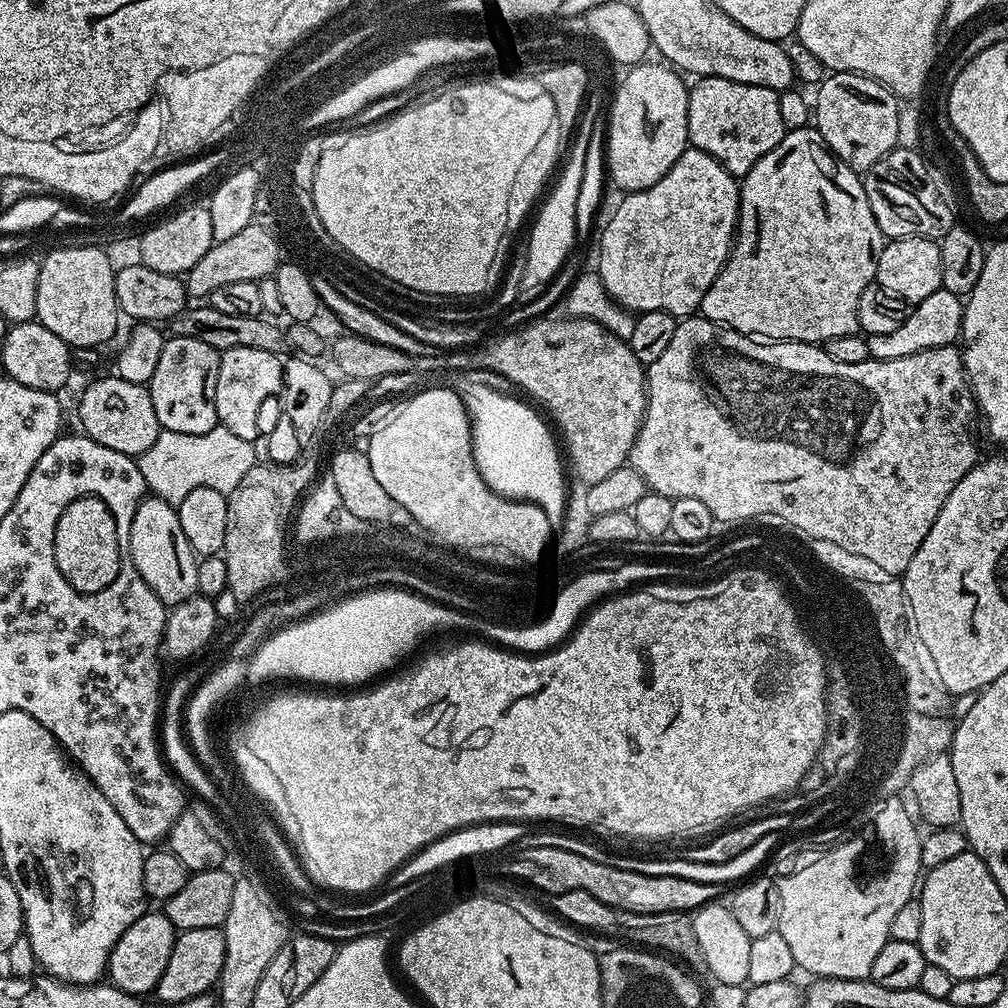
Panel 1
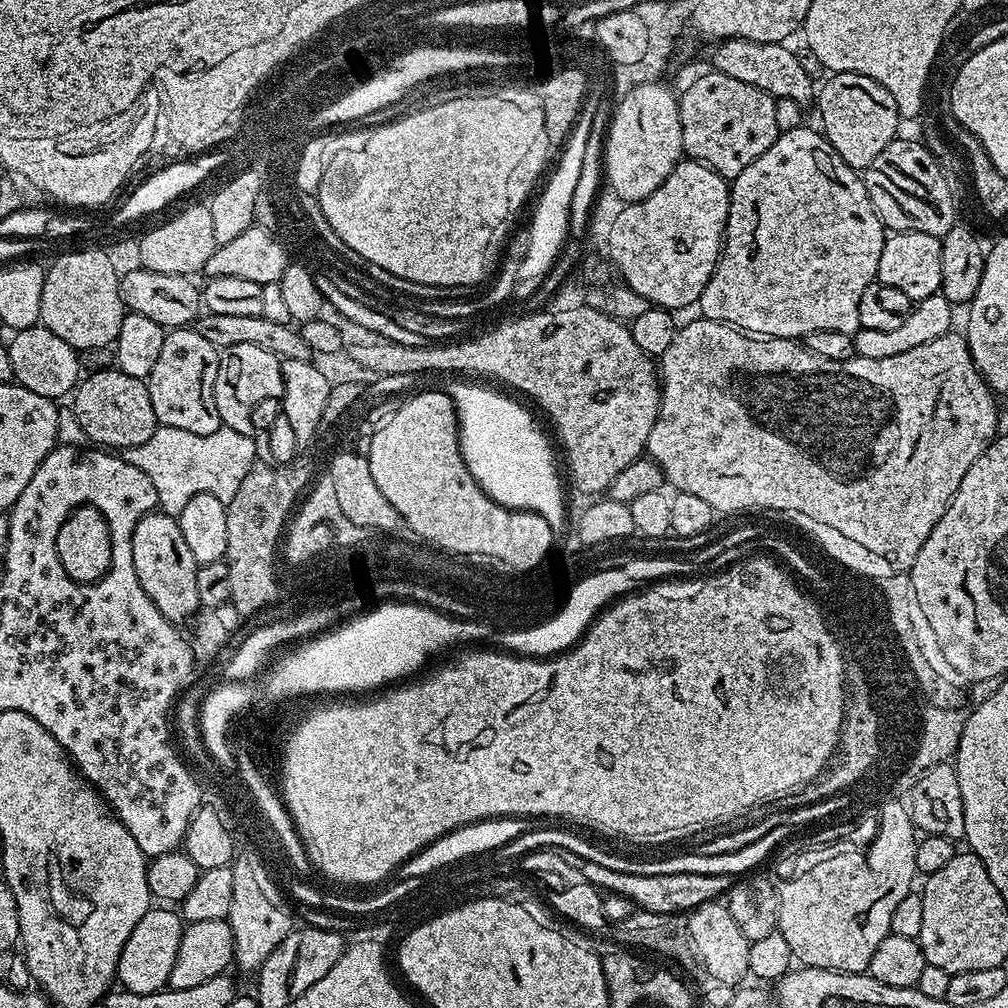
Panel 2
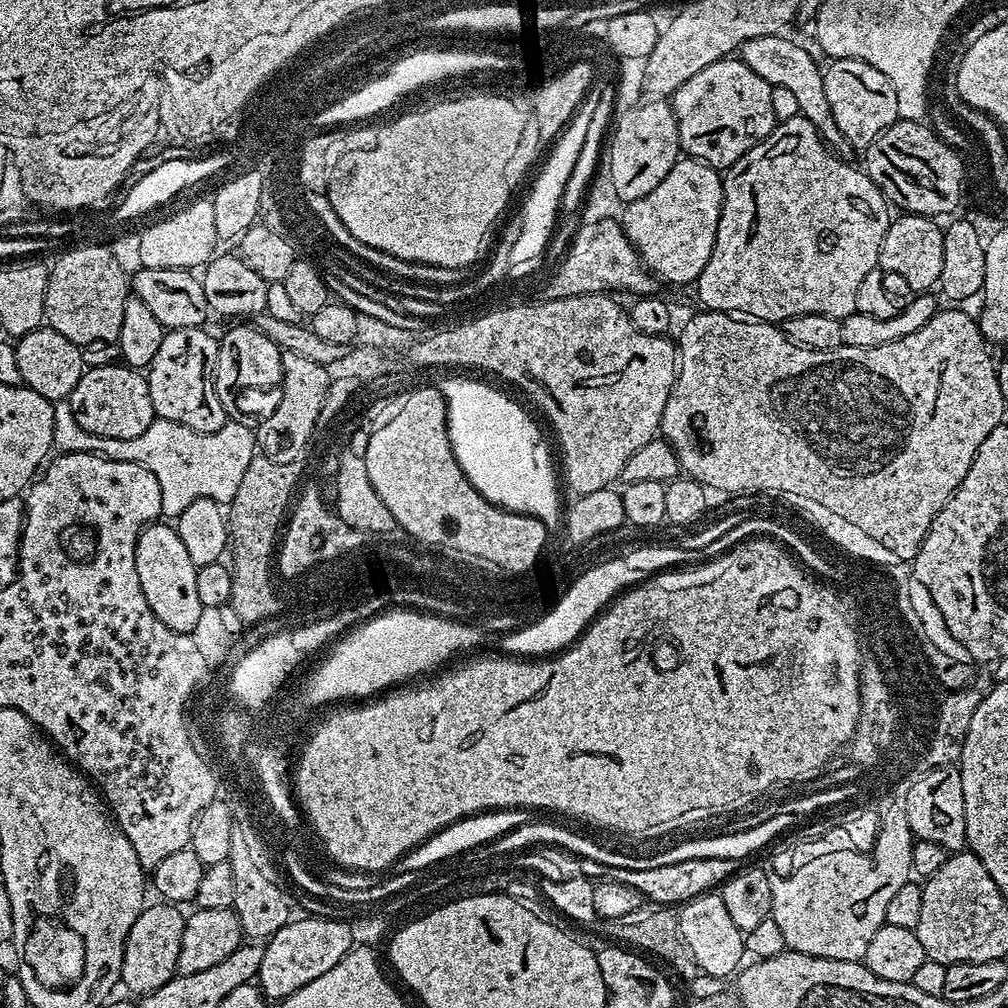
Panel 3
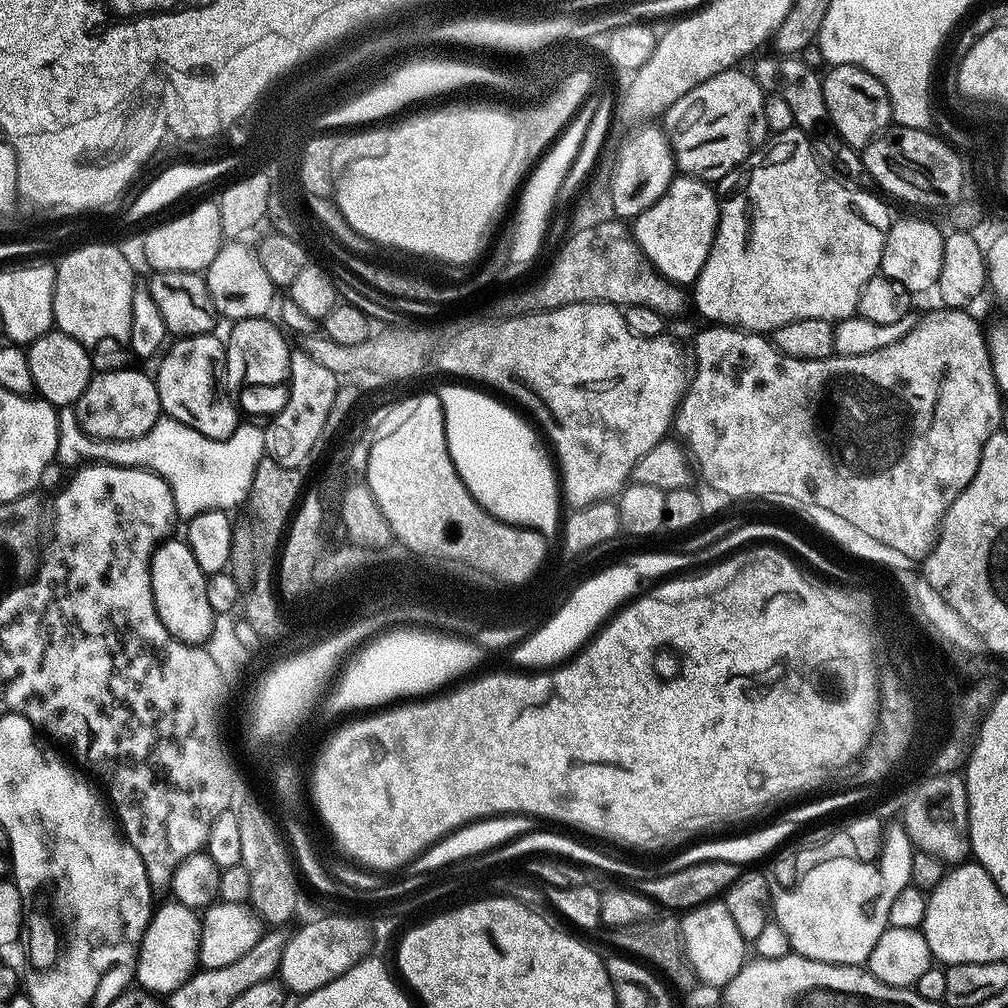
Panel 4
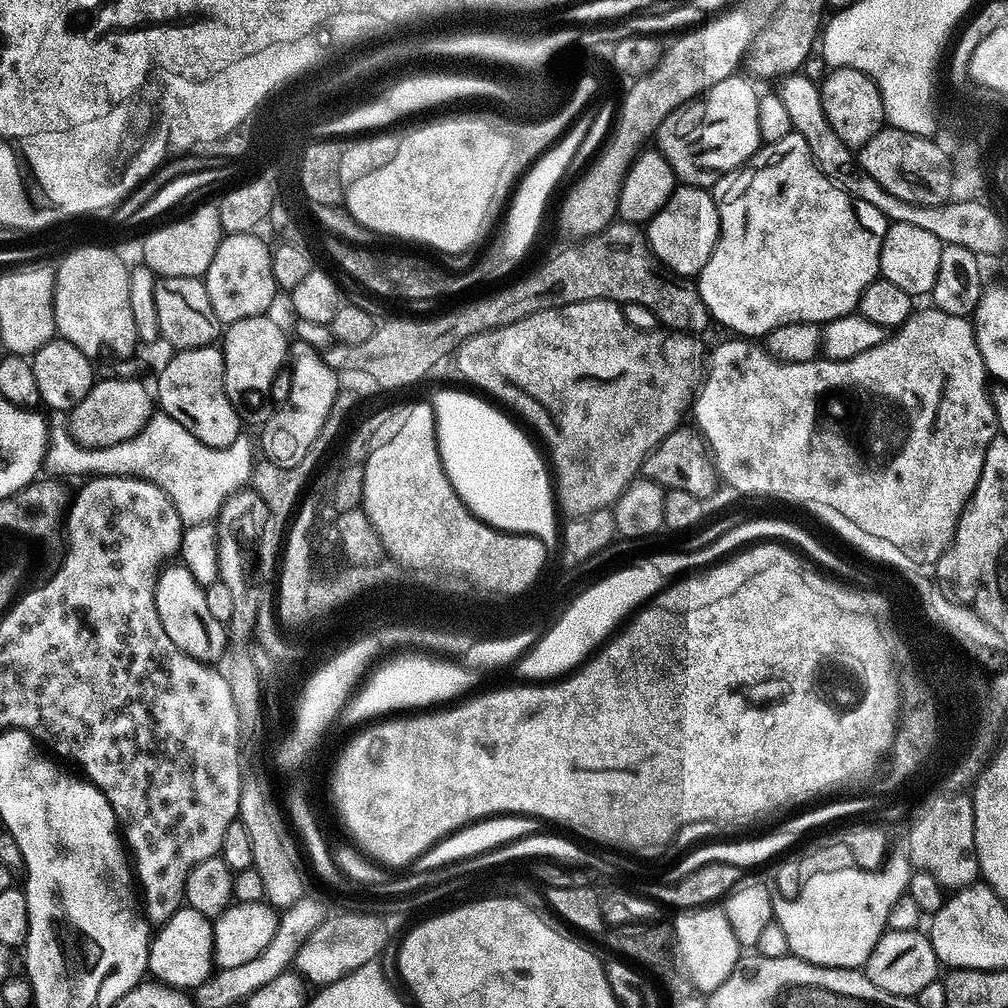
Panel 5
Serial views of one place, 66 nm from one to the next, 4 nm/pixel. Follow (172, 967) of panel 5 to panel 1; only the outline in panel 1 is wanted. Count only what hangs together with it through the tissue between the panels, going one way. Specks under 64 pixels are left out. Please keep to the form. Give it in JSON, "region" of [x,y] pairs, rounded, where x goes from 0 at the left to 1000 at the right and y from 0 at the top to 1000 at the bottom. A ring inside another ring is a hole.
{"region":[[[144,904],[127,920],[125,927],[117,931],[107,951],[106,971],[115,979],[132,984],[135,988],[150,985],[161,970],[161,962],[165,962],[165,954],[169,954],[176,928],[176,921],[169,915],[169,911],[163,909],[162,904]]]}

